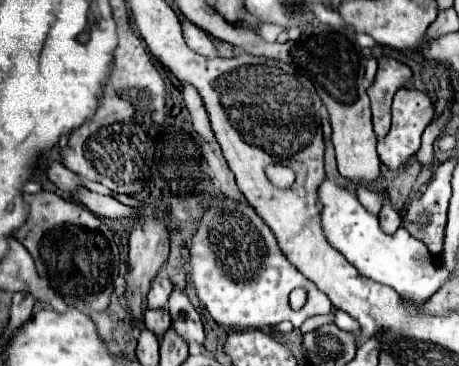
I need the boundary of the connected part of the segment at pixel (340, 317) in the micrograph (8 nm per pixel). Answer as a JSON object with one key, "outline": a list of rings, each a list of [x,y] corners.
{"outline":[[[334,309],[334,311],[332,311],[332,317],[334,317],[334,323],[336,323],[341,330],[352,331],[352,333],[356,335],[359,333],[359,323],[354,318],[350,317],[348,313]]]}

